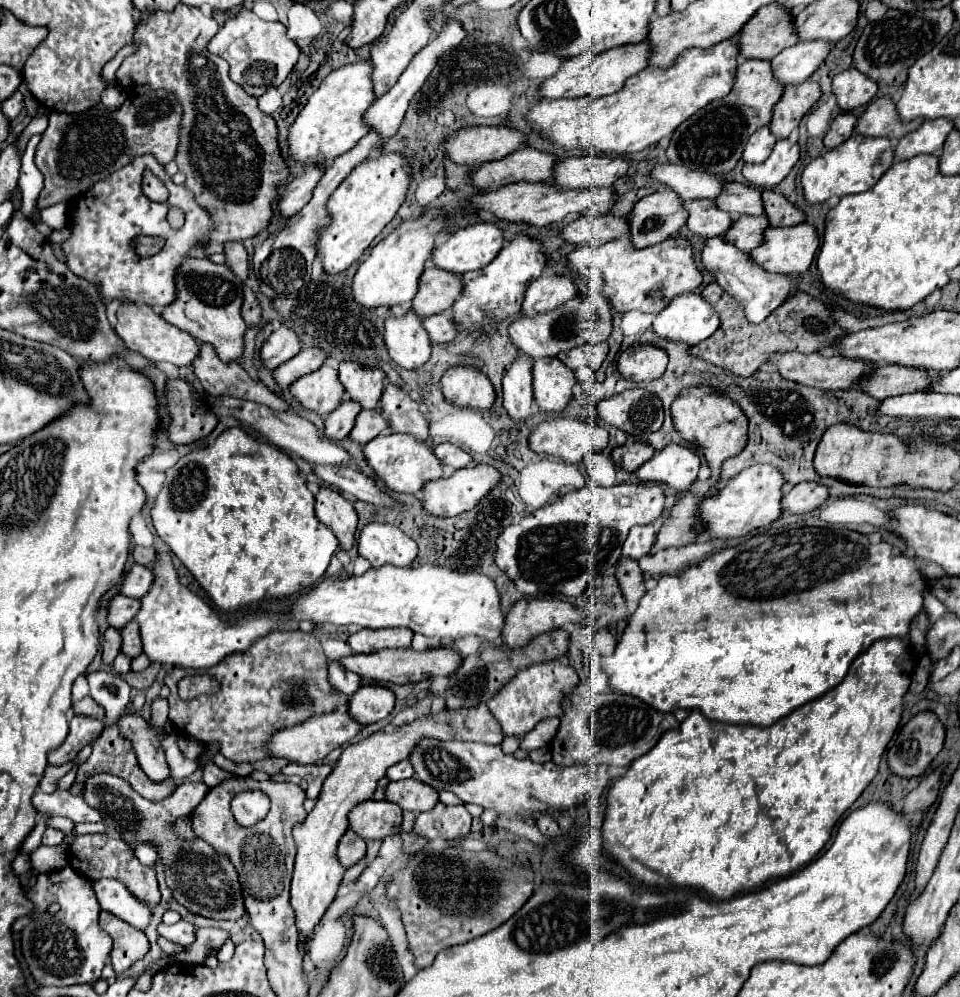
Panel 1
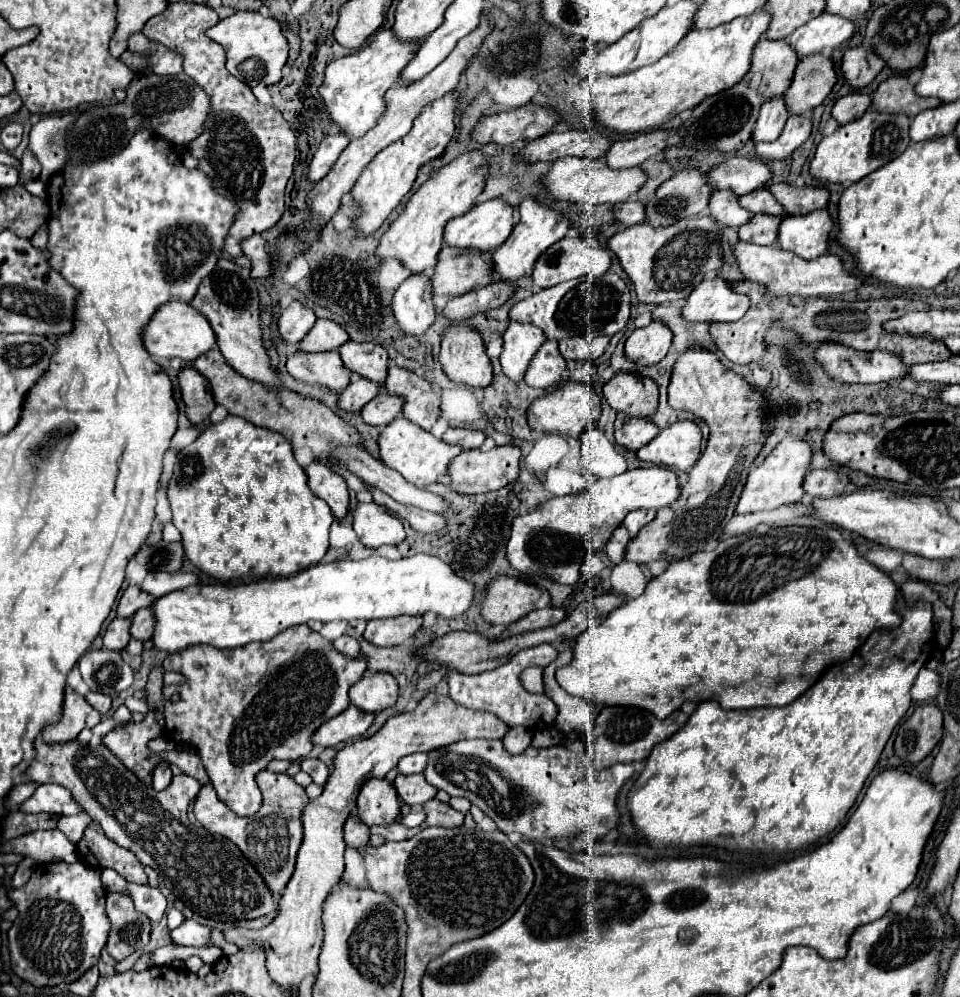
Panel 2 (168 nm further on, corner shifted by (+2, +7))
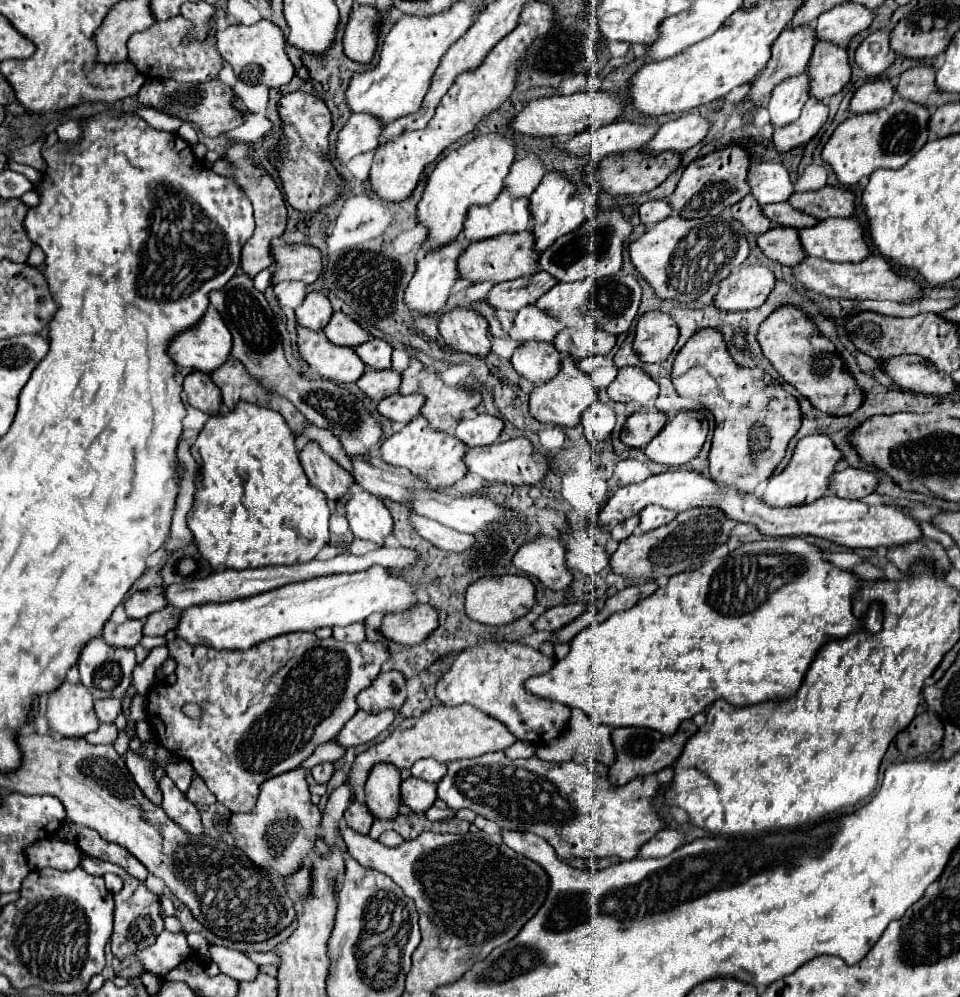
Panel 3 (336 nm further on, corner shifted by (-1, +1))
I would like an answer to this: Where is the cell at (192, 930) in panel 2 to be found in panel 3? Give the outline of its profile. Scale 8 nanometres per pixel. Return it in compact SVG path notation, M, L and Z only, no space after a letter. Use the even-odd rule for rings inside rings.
M208 945L208 953L210 953L210 959L220 967L220 971L236 981L254 979L254 975L258 973L258 965L252 963L244 953L240 953L236 949Z

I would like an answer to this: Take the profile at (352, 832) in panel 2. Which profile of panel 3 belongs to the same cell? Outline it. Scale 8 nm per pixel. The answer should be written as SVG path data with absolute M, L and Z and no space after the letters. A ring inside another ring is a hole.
M354 801L346 813L344 813L344 821L350 829L354 829L356 833L362 833L362 835L368 835L370 831L370 825L374 821L374 817L368 813L368 807L360 801Z

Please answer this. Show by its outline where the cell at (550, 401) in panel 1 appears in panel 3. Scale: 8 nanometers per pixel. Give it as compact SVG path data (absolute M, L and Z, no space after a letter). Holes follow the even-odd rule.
M526 343L512 355L514 369L534 385L550 381L558 375L562 357L552 343Z

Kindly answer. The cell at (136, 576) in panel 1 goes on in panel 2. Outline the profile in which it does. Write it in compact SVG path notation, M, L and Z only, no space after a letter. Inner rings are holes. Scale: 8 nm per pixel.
M159 571L159 573L149 573L141 587L155 597L163 597L171 591L179 591L179 589L185 589L191 585L201 585L201 579L197 573L183 573L183 571L163 573L163 571Z

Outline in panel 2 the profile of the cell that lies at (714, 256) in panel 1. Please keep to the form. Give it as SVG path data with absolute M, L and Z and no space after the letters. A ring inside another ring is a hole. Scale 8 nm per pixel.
M739 241L735 247L735 259L739 261L741 271L749 281L767 285L767 299L785 297L785 295L799 295L799 297L827 297L827 295L841 295L857 291L863 285L863 279L845 271L841 257L837 255L821 255L817 259L801 259L795 253L787 253L777 249L777 245L761 247Z

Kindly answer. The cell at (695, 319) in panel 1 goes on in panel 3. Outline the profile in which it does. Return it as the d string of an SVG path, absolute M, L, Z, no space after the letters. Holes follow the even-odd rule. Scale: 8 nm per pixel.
M742 265L720 281L714 307L720 311L758 309L774 289L774 273L762 265Z

